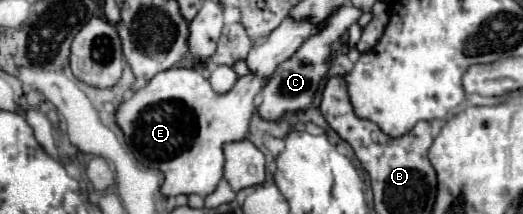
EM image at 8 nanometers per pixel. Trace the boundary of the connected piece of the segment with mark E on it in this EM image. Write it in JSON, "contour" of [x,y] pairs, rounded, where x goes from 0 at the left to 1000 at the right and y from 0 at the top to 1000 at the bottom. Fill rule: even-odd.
{"contour":[[[547,84],[528,140],[520,140],[520,159],[497,215],[486,215],[478,234],[478,252],[470,271],[478,346],[455,364],[447,411],[432,439],[413,439],[402,411],[402,383],[367,318],[325,318],[325,327],[302,336],[275,411],[256,430],[252,458],[237,467],[226,495],[222,579],[233,598],[245,682],[256,701],[256,720],[268,738],[268,757],[275,757],[283,785],[302,785],[314,813],[314,860],[306,879],[306,897],[314,916],[379,907],[379,916],[394,925],[398,907],[405,907],[413,888],[413,860],[421,850],[421,832],[428,813],[424,682],[432,664],[455,664],[455,654],[470,645],[474,579],[478,579],[478,551],[489,505],[486,458],[501,421],[509,364],[528,327],[528,308],[535,290],[551,280],[574,224],[581,178],[593,178],[597,159],[604,159],[604,140],[612,140],[612,121],[616,112],[597,112],[589,93],[566,103],[558,84]]]}

